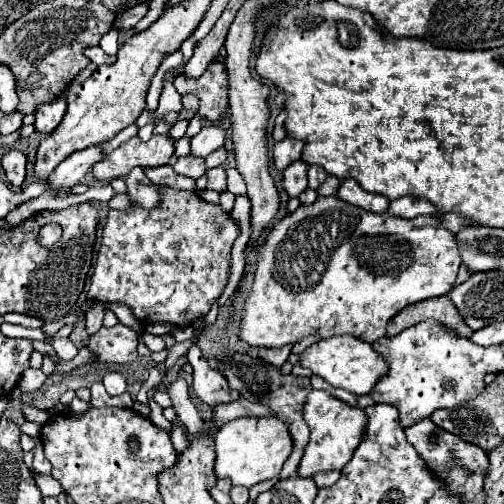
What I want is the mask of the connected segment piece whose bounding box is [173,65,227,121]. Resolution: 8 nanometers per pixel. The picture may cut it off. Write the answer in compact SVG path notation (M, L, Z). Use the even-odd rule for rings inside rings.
M209 65L207 73L199 81L187 81L187 77L175 77L173 81L179 93L195 93L199 97L199 115L209 121L219 121L227 109L227 75L219 65Z

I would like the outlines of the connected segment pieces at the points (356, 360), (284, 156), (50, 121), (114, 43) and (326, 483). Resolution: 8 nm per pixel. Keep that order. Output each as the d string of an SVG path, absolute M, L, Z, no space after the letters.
M337 335L337 337L321 339L313 343L301 353L299 363L311 369L313 375L331 383L333 387L341 387L355 395L367 395L375 387L379 377L387 371L387 363L383 361L383 357L379 357L379 353L375 353L369 343L357 341L357 337L351 337L351 335Z
M285 137L283 141L275 143L275 147L273 147L275 167L279 171L283 171L291 161L297 161L303 153L303 143L305 141L299 141L299 139L293 139L293 137Z
M63 97L51 101L51 103L43 103L37 107L35 111L35 129L39 133L51 133L63 119L65 115L65 109L67 109L67 103Z
M112 28L106 33L99 43L100 47L105 53L109 55L116 55L119 49L119 32L116 28Z
M331 471L331 473L317 473L317 475L313 477L313 481L315 481L315 485L317 485L319 489L323 489L323 487L331 487L331 485L335 485L335 483L339 481L339 477L341 477L339 471Z

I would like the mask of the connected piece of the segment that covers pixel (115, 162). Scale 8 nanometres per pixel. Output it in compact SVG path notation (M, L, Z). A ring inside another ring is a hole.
M135 135L129 141L121 143L115 151L111 151L103 161L99 161L93 167L93 173L99 181L111 181L117 177L125 177L137 165L165 165L173 155L175 149L169 135L153 135L149 141L141 141Z

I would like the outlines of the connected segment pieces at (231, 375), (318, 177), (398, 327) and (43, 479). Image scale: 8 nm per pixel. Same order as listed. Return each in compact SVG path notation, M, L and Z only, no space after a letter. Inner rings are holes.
M235 353L231 359L225 357L221 361L219 369L227 377L229 385L241 393L241 397L245 397L249 401L257 401L259 399L259 403L271 405L271 409L275 409L277 417L287 425L287 429L291 433L291 439L293 439L293 451L291 451L289 461L283 465L283 469L279 473L279 479L291 477L297 471L299 461L303 457L303 449L305 449L305 445L309 441L309 427L303 421L303 413L301 413L305 397L309 393L305 393L305 387L289 387L289 383L295 383L299 377L293 377L293 375L283 377L283 375L279 375L279 369L275 369L271 365L265 365L265 361L259 361L259 357L253 357L253 355L247 355L247 353Z
M311 165L309 167L309 187L311 189L317 189L325 179L327 179L327 173L321 165Z
M443 295L443 297L433 297L433 299L425 299L419 303L413 303L405 309L401 309L387 325L387 335L397 335L403 329L407 329L409 325L415 325L419 321L425 319L435 319L443 325L447 325L449 329L453 329L459 337L471 337L471 329L465 325L463 317L459 315L459 311L455 309L453 301Z
M33 473L33 477L35 477L35 481L37 481L37 485L39 485L41 493L43 493L43 497L49 497L49 495L57 497L63 491L61 485L51 475L37 475L37 473Z

